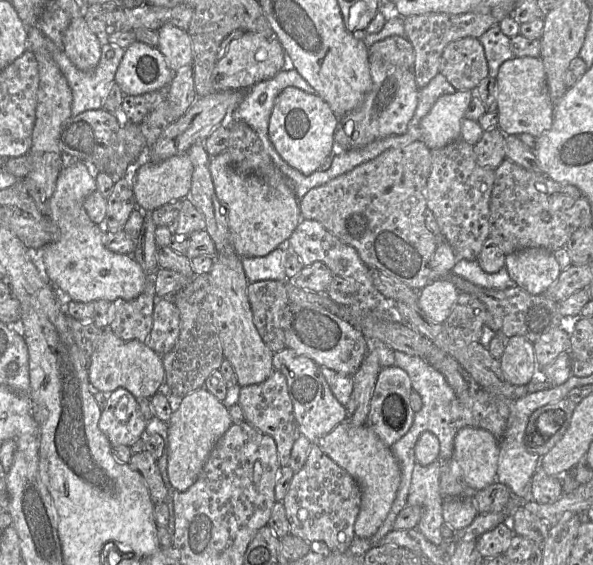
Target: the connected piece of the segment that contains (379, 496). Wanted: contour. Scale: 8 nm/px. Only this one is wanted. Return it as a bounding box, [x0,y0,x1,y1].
[317,421,401,538]

